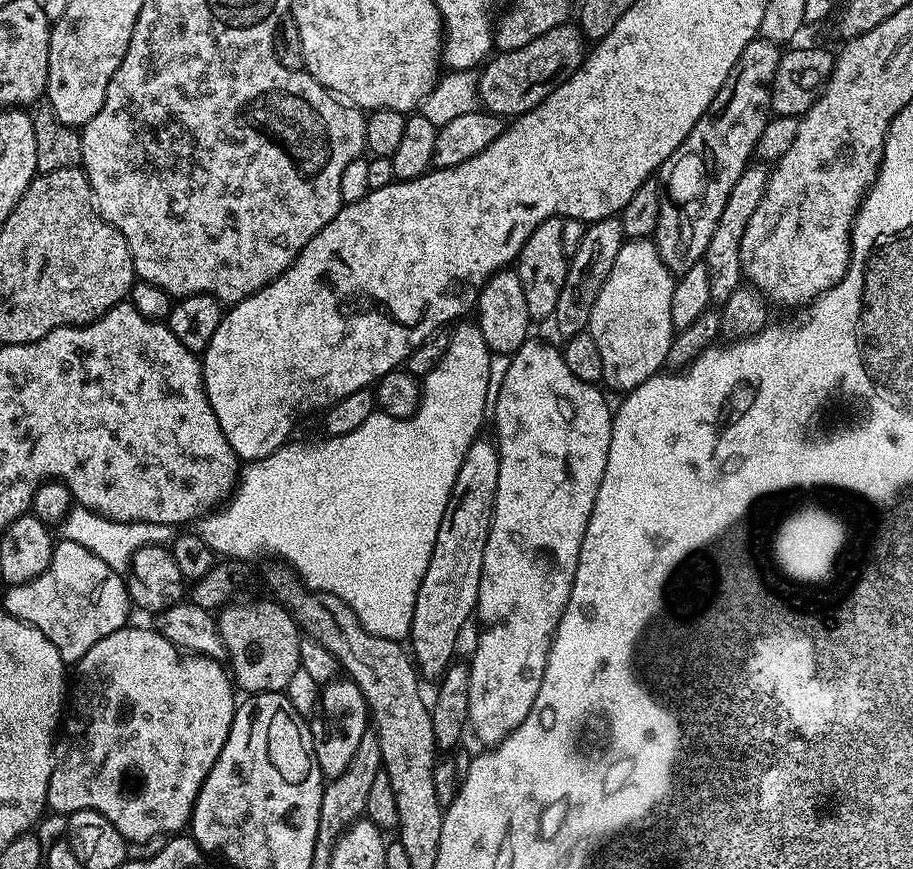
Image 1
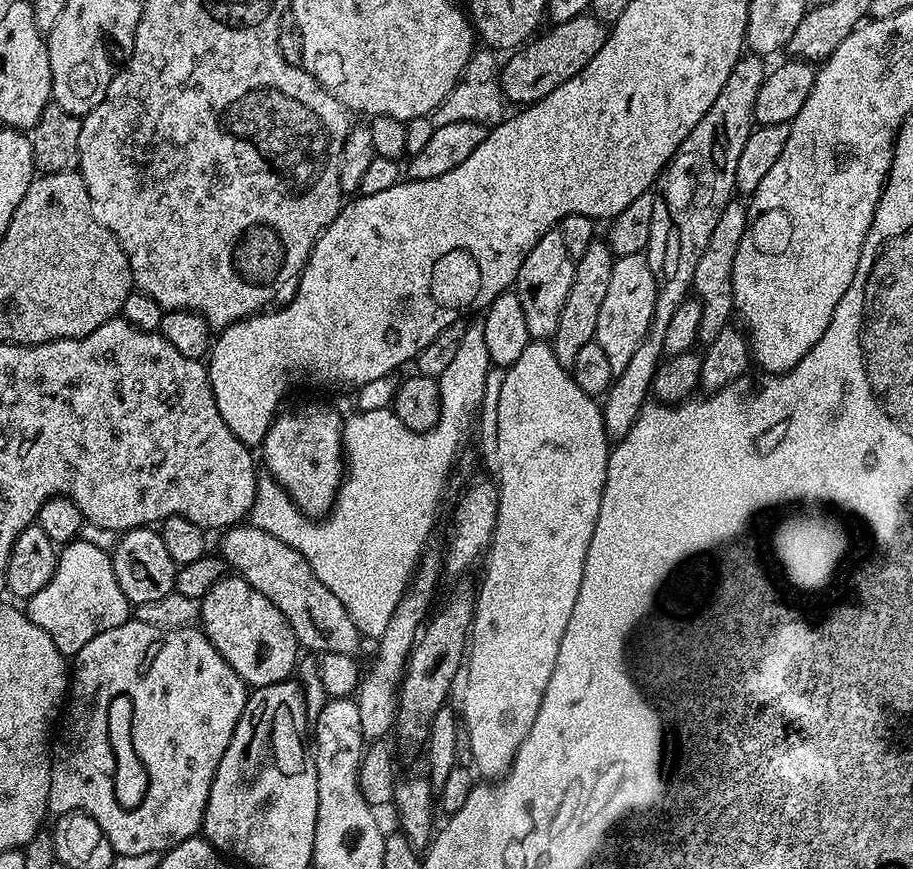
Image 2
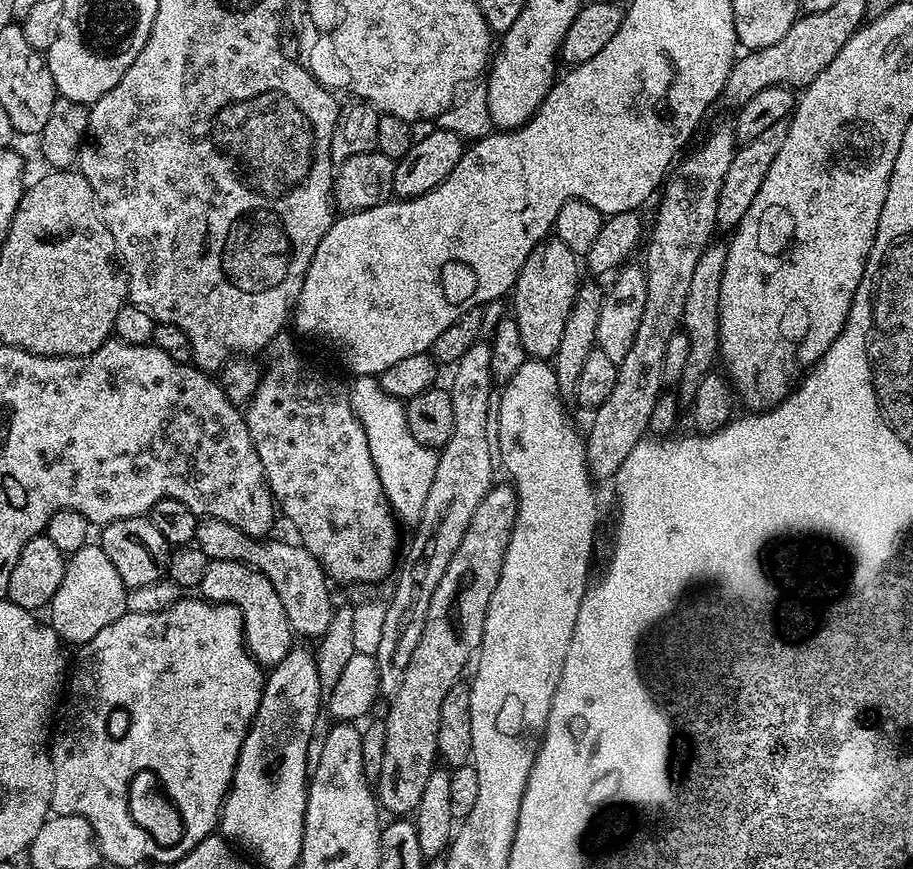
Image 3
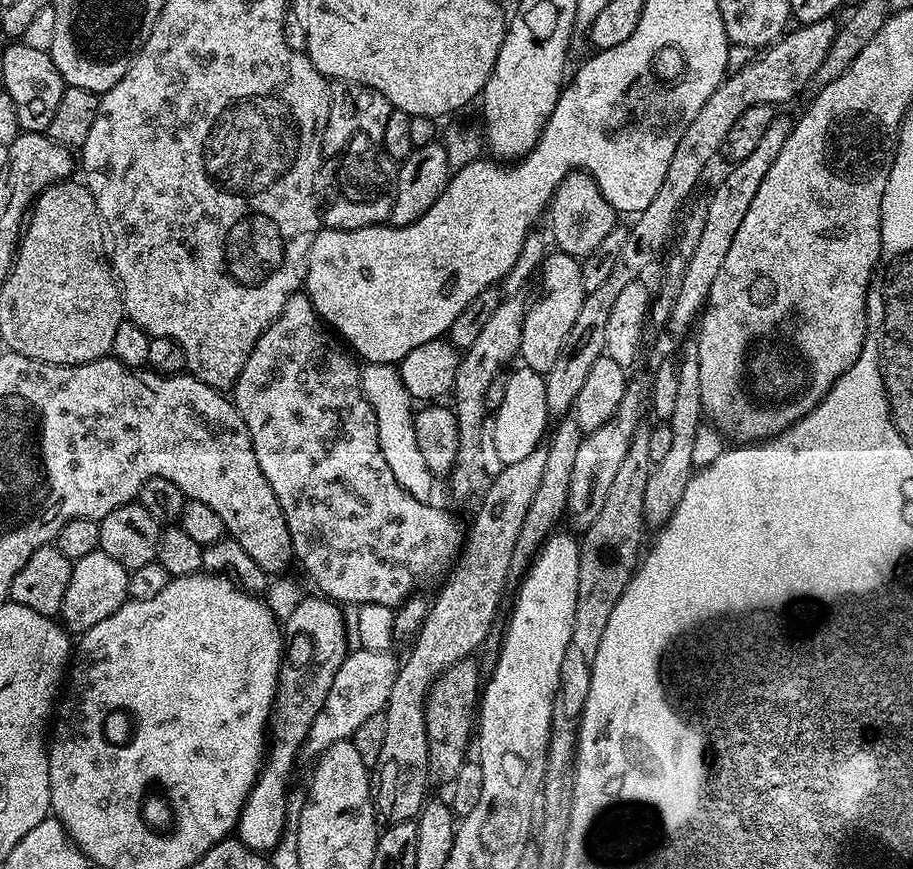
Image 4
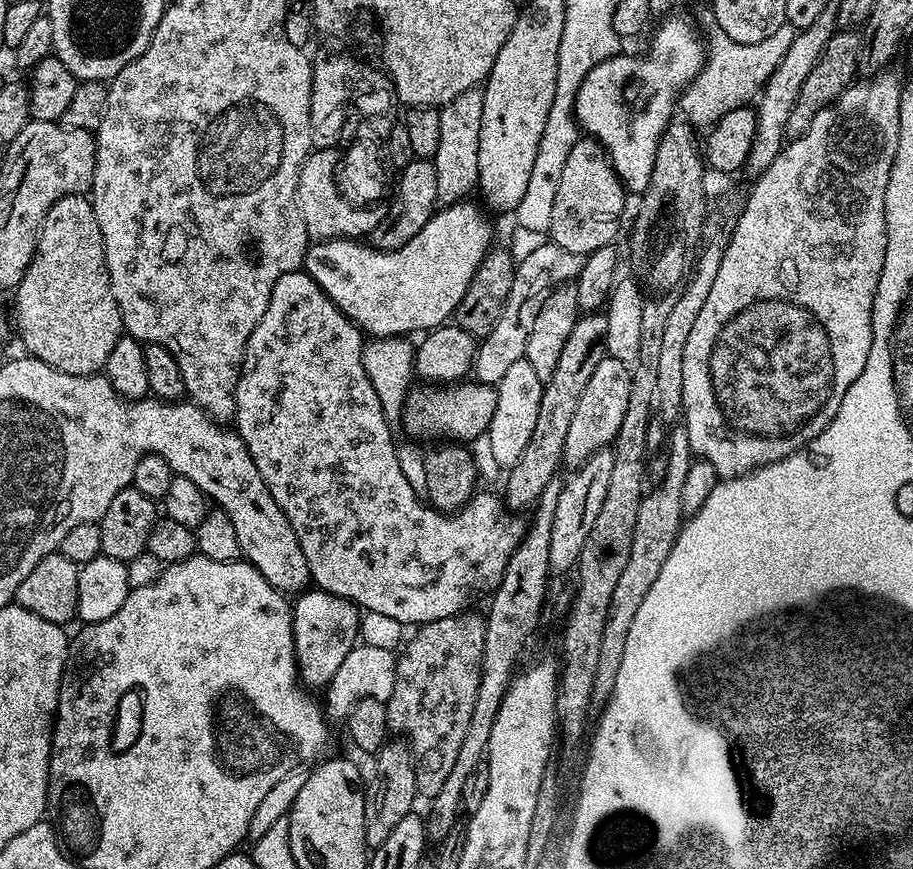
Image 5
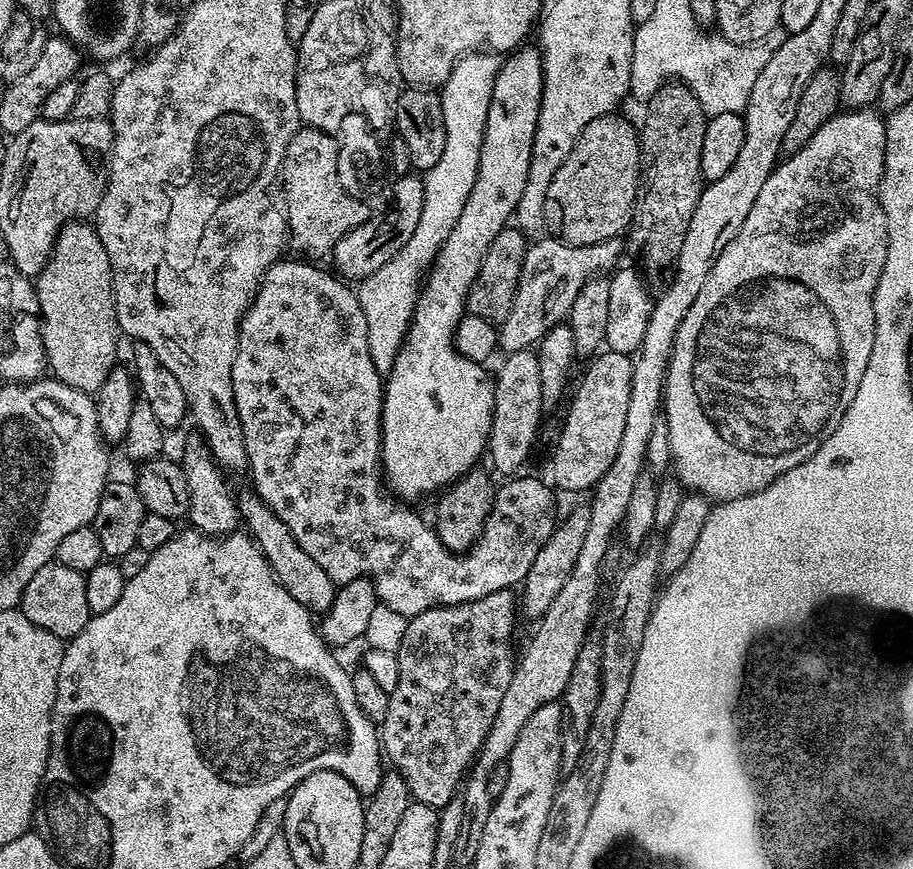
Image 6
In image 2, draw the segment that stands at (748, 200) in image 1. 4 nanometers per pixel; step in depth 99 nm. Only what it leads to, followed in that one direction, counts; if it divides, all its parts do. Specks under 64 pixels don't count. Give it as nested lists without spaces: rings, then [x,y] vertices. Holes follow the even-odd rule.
[[[739,199],[729,200],[728,205],[722,210],[718,222],[714,225],[714,230],[710,230],[710,242],[706,242],[706,250],[702,250],[702,258],[698,258],[698,266],[694,269],[691,291],[695,299],[701,304],[701,326],[699,333],[699,343],[708,345],[722,334],[722,330],[729,327],[734,316],[734,305],[732,303],[732,275],[734,274],[734,257],[738,255],[738,242],[742,242],[742,234],[748,225],[748,210],[743,203],[739,204]]]

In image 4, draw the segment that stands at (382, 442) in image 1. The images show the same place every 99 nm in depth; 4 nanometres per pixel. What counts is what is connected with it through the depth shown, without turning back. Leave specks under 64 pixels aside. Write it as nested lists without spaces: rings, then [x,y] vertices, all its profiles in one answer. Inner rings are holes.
[[[369,364],[360,368],[360,388],[364,392],[366,402],[374,410],[374,418],[378,422],[378,442],[382,446],[382,458],[390,466],[394,478],[398,478],[398,486],[406,490],[414,498],[425,502],[431,501],[434,477],[431,470],[418,451],[418,442],[414,442],[414,401],[402,386],[399,367],[395,364]]]

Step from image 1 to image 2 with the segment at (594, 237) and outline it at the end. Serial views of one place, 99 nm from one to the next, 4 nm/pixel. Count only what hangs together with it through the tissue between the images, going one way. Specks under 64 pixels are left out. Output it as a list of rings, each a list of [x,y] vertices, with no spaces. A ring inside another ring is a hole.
[[[600,238],[586,246],[586,254],[575,261],[574,282],[570,286],[570,294],[566,294],[566,306],[562,306],[562,315],[558,317],[558,330],[550,337],[554,358],[558,358],[564,368],[571,369],[578,350],[596,339],[598,314],[602,311],[602,301],[606,299],[606,289],[610,286],[610,274],[614,274],[615,265],[612,252]]]

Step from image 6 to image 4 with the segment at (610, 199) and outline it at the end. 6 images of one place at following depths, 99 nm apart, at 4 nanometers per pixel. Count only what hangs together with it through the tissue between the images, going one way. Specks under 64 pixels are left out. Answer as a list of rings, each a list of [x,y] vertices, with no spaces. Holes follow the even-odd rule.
[[[574,170],[556,187],[552,195],[552,203],[546,209],[546,220],[552,223],[552,236],[556,239],[555,247],[568,256],[583,258],[594,250],[598,250],[602,238],[610,234],[610,230],[618,227],[618,214],[606,202],[602,190],[594,182],[594,178],[583,170]]]

